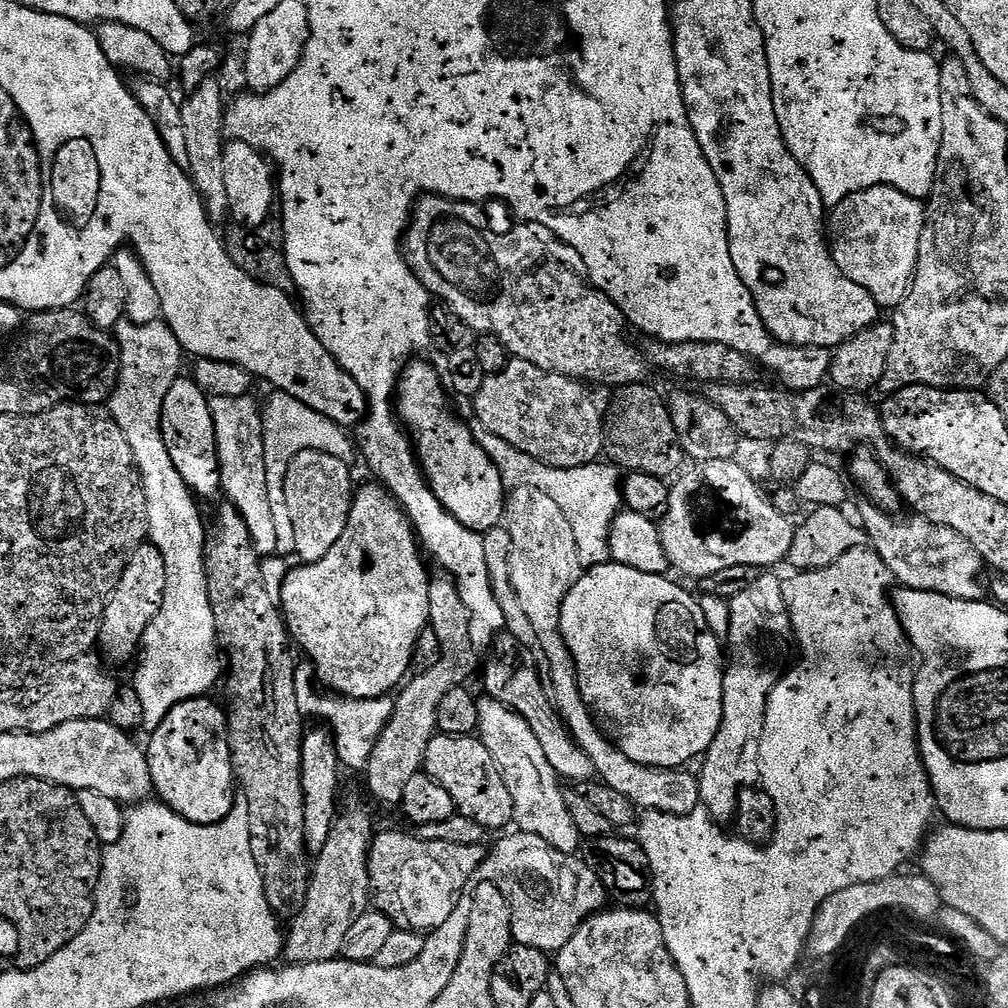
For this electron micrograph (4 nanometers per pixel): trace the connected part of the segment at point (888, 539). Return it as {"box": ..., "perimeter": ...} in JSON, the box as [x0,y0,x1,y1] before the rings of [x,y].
{"box":[859,502,986,600],"perimeter":[[[864,502],[861,505],[859,519],[867,543],[882,557],[903,587],[937,592],[959,600],[981,599],[980,575],[986,572],[986,565],[966,538],[959,536],[953,528],[938,526],[919,514],[908,514],[905,520],[899,520],[899,515],[884,512],[873,504]]]}

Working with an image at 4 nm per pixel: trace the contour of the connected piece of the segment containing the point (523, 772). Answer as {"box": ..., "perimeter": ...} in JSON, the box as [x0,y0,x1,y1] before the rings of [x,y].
{"box":[476,694,582,854],"perimeter":[[[487,694],[481,695],[479,699],[476,701],[476,705],[478,706],[478,716],[480,718],[480,726],[478,729],[478,739],[480,739],[483,744],[486,746],[488,750],[490,750],[490,754],[494,758],[494,762],[498,767],[500,767],[500,773],[504,776],[504,781],[506,782],[506,786],[510,790],[510,794],[514,798],[514,824],[519,831],[525,832],[526,834],[538,834],[543,838],[543,840],[549,840],[552,845],[554,845],[558,850],[562,850],[563,852],[570,852],[573,854],[579,853],[582,848],[582,837],[578,830],[578,826],[575,825],[575,818],[573,816],[573,810],[568,808],[567,802],[564,801],[565,789],[563,787],[560,788],[560,784],[562,785],[561,777],[556,775],[556,771],[554,770],[554,766],[550,764],[550,758],[546,756],[546,750],[542,748],[542,742],[538,742],[538,734],[534,732],[526,722],[526,718],[522,718],[513,708],[507,708],[502,702],[496,700],[494,697],[489,696]]]}

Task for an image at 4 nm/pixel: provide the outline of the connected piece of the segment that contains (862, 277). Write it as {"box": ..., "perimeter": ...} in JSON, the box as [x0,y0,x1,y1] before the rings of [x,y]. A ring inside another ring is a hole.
{"box":[830,184,930,309],"perimeter":[[[879,184],[847,196],[841,204],[835,205],[833,212],[836,213],[833,216],[831,213],[830,247],[834,262],[842,274],[850,278],[850,282],[862,286],[862,290],[870,293],[881,309],[899,309],[912,288],[912,277],[920,265],[922,249],[926,244],[926,229],[930,224],[930,216],[924,213],[924,207],[925,201],[915,200],[913,196],[907,196],[902,190],[891,188],[888,184]]]}

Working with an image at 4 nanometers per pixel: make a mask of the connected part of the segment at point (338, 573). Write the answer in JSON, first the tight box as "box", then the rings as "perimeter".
{"box":[278,482,430,699],"perimeter":[[[371,482],[365,488],[357,487],[352,501],[352,510],[346,530],[342,538],[316,564],[304,564],[299,566],[284,582],[284,590],[278,594],[279,603],[282,605],[284,619],[288,626],[291,639],[300,643],[300,648],[305,652],[312,668],[315,669],[315,675],[319,683],[325,684],[325,689],[341,696],[348,696],[350,699],[377,699],[379,696],[386,696],[395,693],[397,689],[405,683],[412,666],[412,655],[415,650],[415,643],[418,642],[419,635],[424,628],[429,627],[428,615],[430,614],[430,571],[424,565],[425,557],[422,555],[421,545],[418,543],[418,537],[413,529],[412,521],[408,518],[408,513],[401,508],[399,500],[388,491],[387,488],[379,483]]]}

